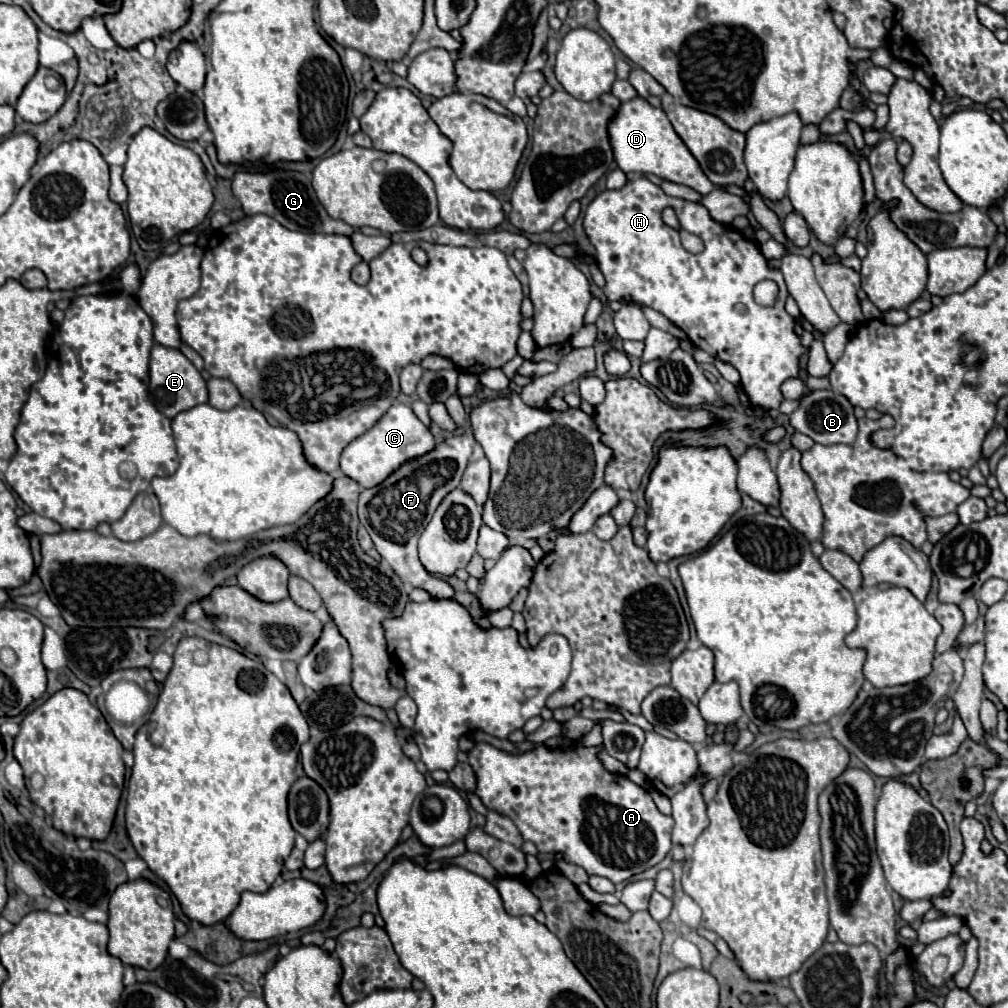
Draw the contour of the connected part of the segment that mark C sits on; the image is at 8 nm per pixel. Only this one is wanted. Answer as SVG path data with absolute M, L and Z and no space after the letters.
M394 403L386 415L364 435L354 439L340 457L340 469L346 477L354 479L360 487L370 489L380 485L388 475L392 475L396 469L400 469L406 461L412 461L416 457L422 457L430 453L436 447L436 441L426 425L420 423L420 419L414 415L414 411L404 403Z

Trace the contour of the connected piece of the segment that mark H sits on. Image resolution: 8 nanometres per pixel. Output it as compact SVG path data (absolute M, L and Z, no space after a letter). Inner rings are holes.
M646 177L628 181L620 191L600 193L586 209L584 229L592 245L596 247L596 265L606 279L604 293L608 301L620 301L624 295L630 295L634 303L640 303L664 313L674 325L678 325L690 337L690 341L698 349L704 349L712 357L726 361L738 369L742 377L742 389L750 397L752 405L762 405L766 409L770 407L776 409L780 405L782 401L780 385L784 379L798 375L798 357L806 349L800 345L800 339L794 333L796 319L792 319L784 311L784 301L788 297L788 291L786 291L782 273L768 265L768 261L762 257L760 247L756 243L746 239L732 225L724 227L716 223L708 215L708 211L700 207L700 203L668 197L658 185L650 183ZM664 207L674 207L682 229L698 235L704 241L702 253L692 255L682 247L678 231L664 225L660 217ZM764 279L770 279L778 285L778 301L770 307L762 307L754 303L754 297L752 297L754 285Z

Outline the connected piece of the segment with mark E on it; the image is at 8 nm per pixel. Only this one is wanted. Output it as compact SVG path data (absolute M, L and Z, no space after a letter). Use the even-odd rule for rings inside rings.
M154 345L150 355L150 401L154 407L164 413L168 419L174 419L178 413L188 411L200 403L208 403L208 389L206 381L202 379L200 371L178 351Z

